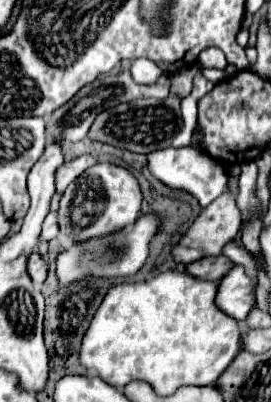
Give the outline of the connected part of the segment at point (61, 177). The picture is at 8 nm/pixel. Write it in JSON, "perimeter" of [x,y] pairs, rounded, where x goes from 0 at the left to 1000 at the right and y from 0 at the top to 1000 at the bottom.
{"perimeter":[[[317,383],[317,388],[288,388],[288,393],[273,393],[273,398],[251,398],[251,403],[236,403],[214,423],[207,423],[207,478],[214,483],[229,483],[236,473],[244,473],[244,463],[258,458],[258,453],[273,453],[273,443],[288,443],[317,418],[332,418],[332,413],[347,413],[362,398],[347,393],[347,388],[332,388],[332,383]]]}

